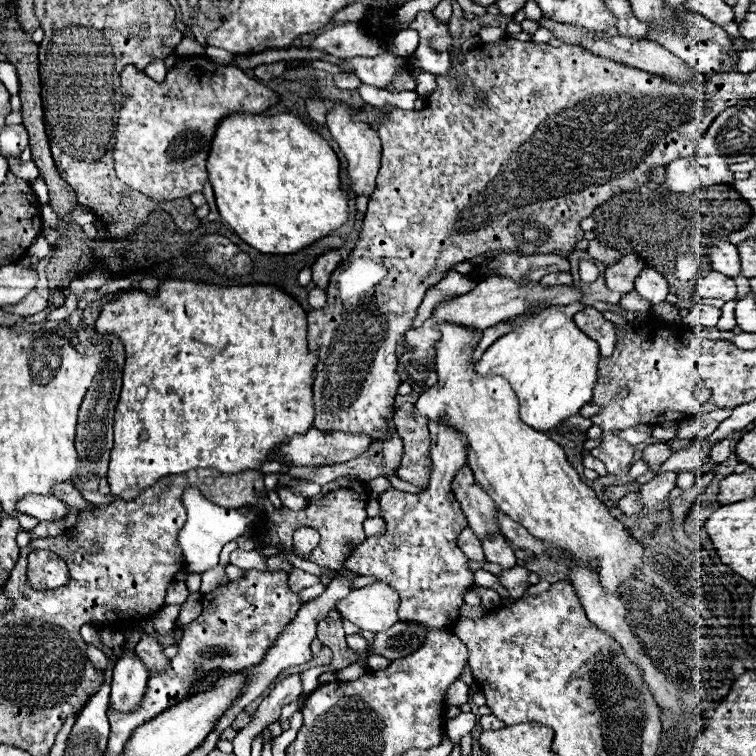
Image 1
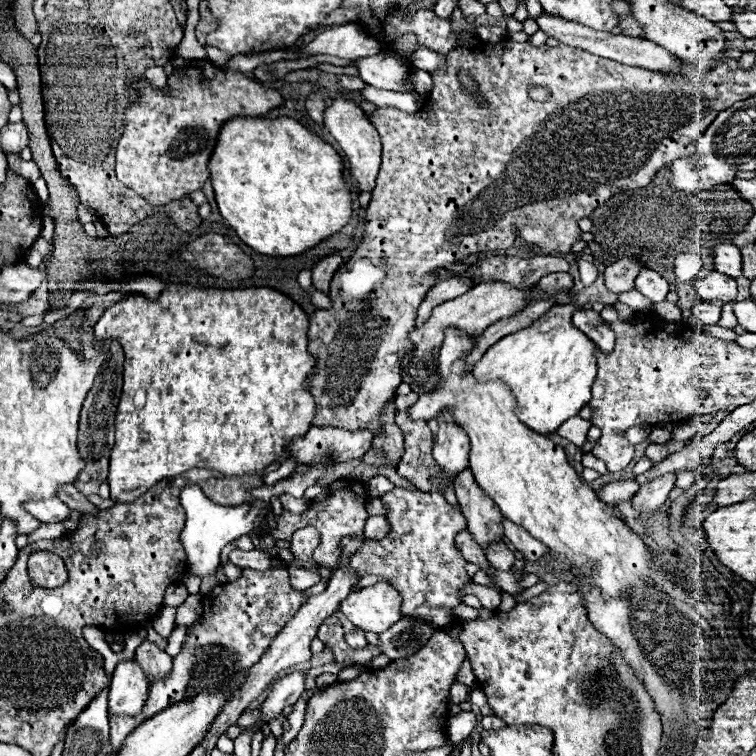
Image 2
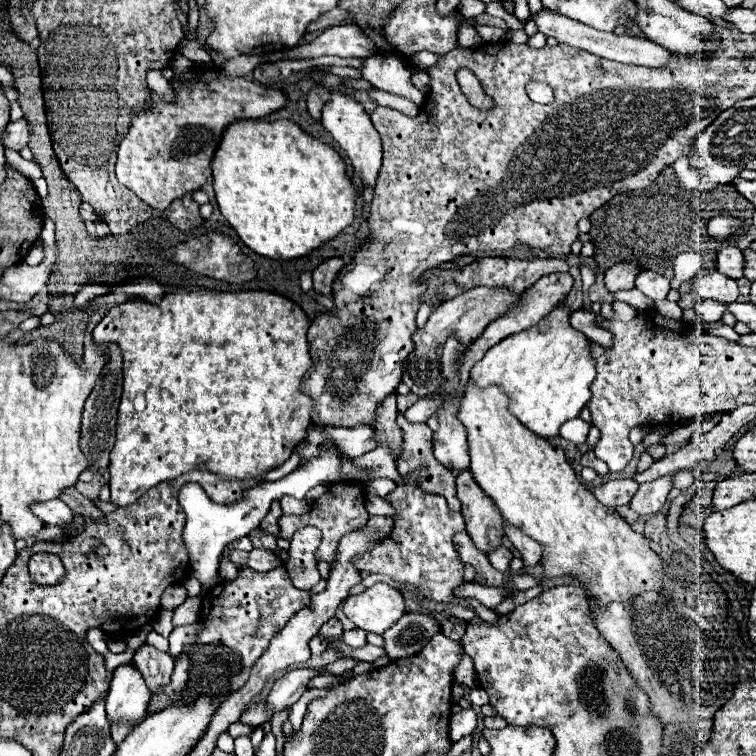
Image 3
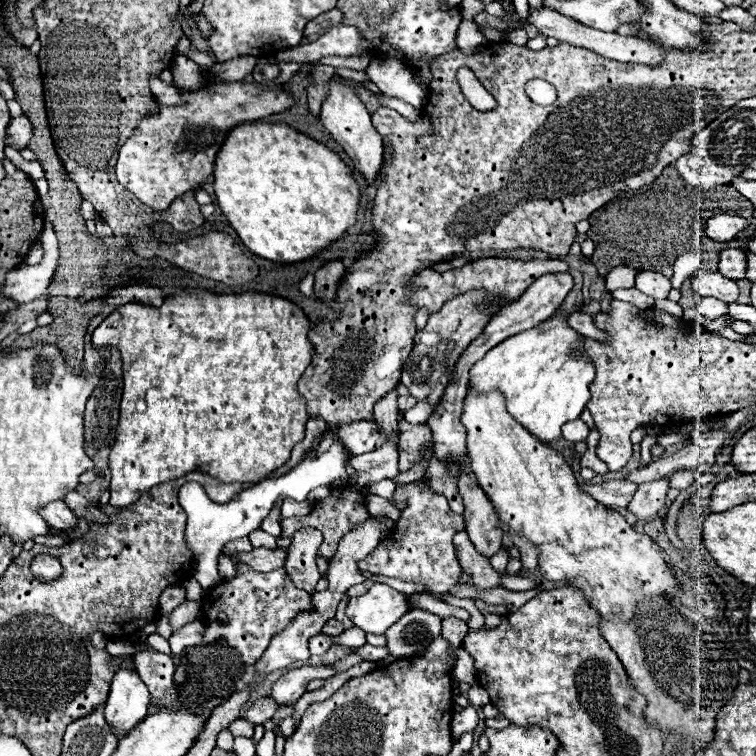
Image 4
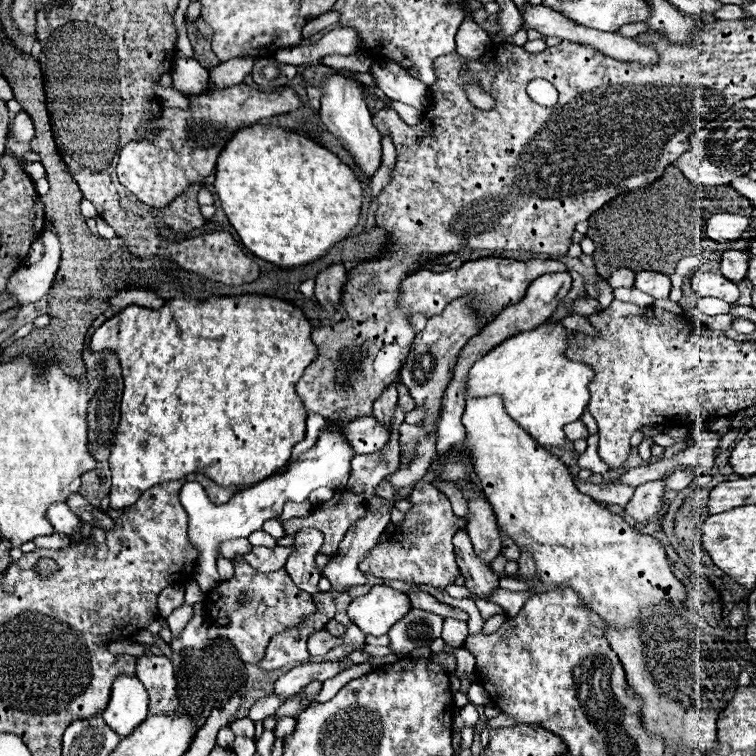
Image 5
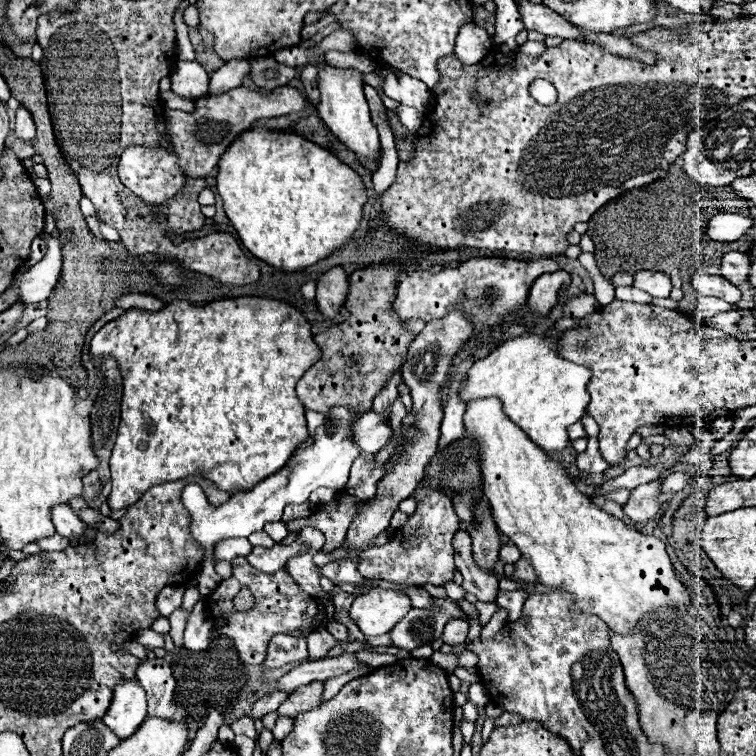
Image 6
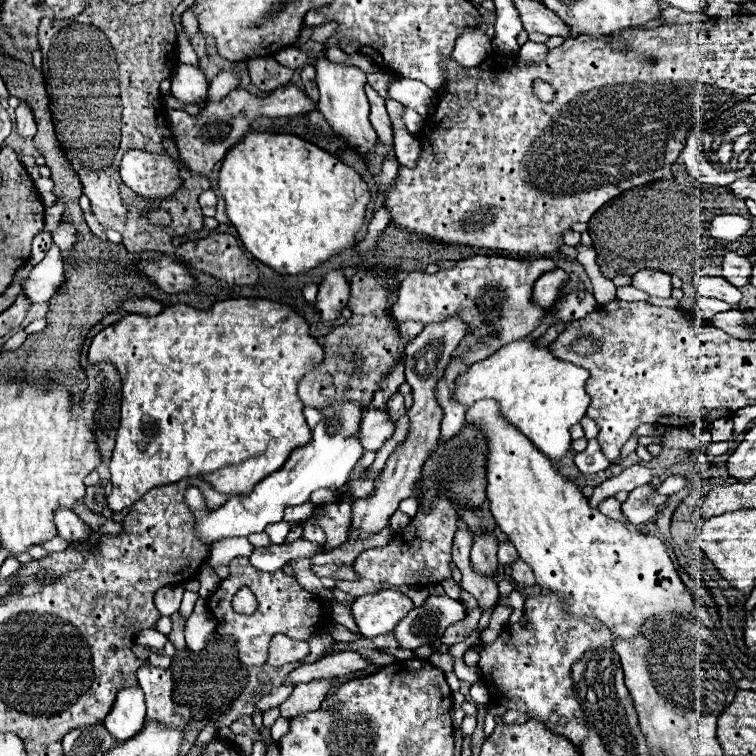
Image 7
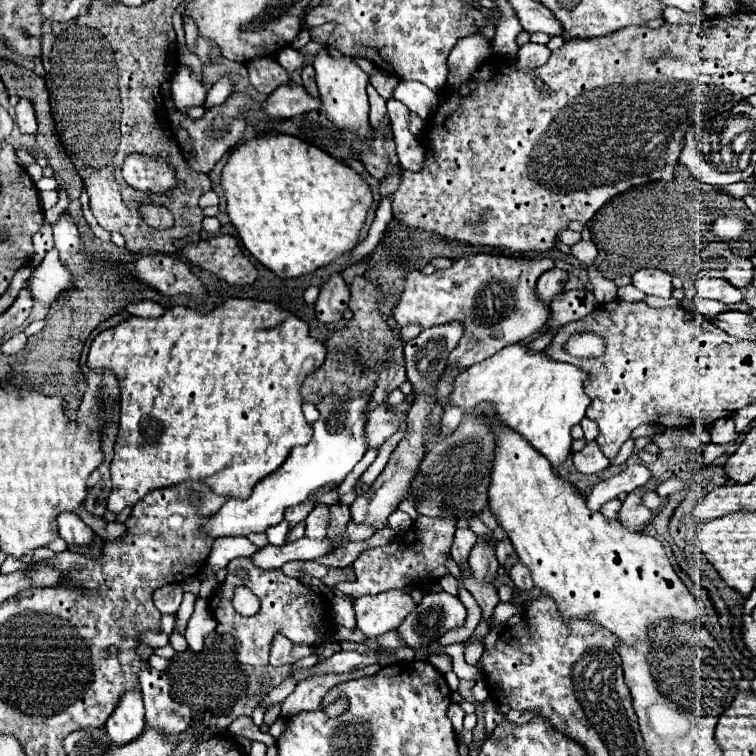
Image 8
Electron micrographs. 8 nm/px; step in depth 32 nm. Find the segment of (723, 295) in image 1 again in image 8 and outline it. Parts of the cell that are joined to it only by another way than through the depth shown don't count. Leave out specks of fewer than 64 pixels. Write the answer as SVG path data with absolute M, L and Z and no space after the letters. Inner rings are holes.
M702 276L701 278L696 278L695 286L697 294L704 296L704 298L720 300L720 302L726 302L726 304L736 304L736 302L742 300L740 288L732 286L724 278L708 278L708 276Z

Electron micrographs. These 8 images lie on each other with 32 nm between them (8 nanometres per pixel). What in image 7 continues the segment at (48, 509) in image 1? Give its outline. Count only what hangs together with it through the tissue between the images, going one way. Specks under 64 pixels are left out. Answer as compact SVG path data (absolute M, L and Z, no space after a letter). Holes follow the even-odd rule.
M58 508L54 512L54 524L58 528L58 536L66 538L68 542L82 542L90 534L90 528L68 508Z

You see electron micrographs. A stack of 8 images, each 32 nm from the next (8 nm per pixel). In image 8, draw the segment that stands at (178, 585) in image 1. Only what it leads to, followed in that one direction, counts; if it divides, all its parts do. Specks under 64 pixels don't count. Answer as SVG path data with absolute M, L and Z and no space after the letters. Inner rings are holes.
M178 584L172 586L164 586L160 590L156 590L154 594L154 604L162 614L176 614L182 602L182 588Z

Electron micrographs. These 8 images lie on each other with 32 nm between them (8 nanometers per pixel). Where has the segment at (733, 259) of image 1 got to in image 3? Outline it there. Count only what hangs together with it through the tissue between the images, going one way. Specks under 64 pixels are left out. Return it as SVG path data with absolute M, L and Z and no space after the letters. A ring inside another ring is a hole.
M722 246L718 252L716 252L716 270L722 272L724 276L728 278L742 278L744 274L744 256L742 256L742 250L736 248L736 246Z

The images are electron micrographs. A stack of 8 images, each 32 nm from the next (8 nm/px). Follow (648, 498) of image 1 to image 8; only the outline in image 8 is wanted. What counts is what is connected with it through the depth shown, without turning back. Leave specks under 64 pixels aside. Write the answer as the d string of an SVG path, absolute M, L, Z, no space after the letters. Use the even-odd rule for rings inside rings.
M638 488L638 490L632 490L628 494L628 498L622 502L622 508L620 508L620 522L626 526L626 528L634 528L634 526L644 526L650 522L650 518L654 516L654 510L646 508L642 504L642 498L648 490L646 488Z

